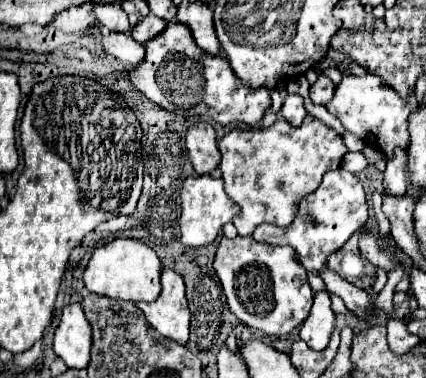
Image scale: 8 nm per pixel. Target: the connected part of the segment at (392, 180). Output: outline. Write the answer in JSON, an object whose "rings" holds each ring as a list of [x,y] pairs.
{"rings":[[[396,150],[396,156],[388,160],[384,170],[384,190],[388,194],[404,196],[408,192],[408,180],[406,180],[406,158],[404,150]]]}

